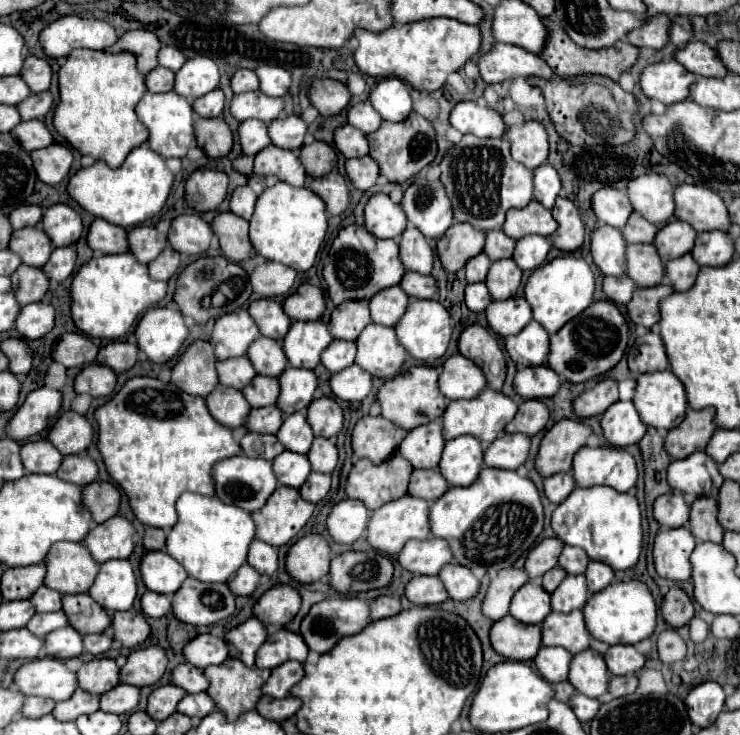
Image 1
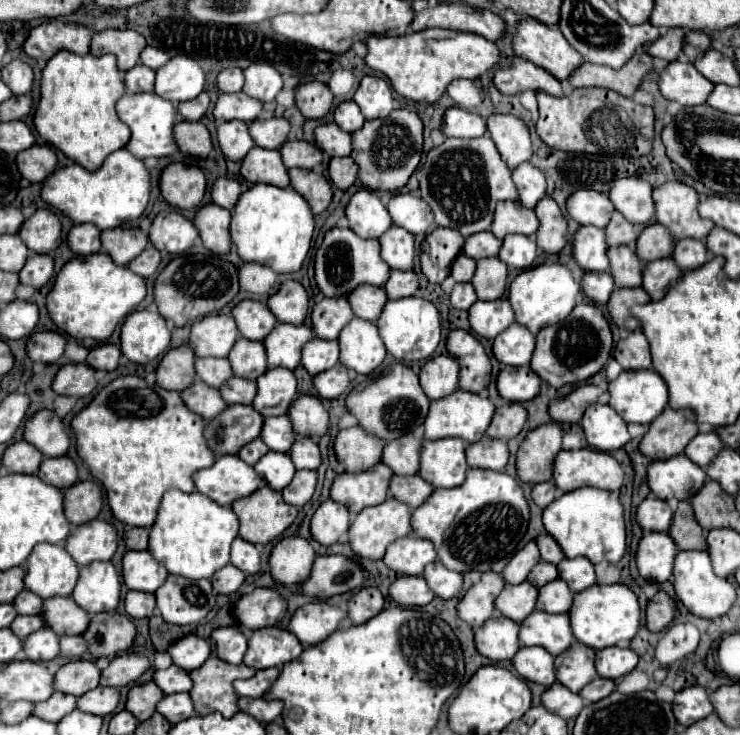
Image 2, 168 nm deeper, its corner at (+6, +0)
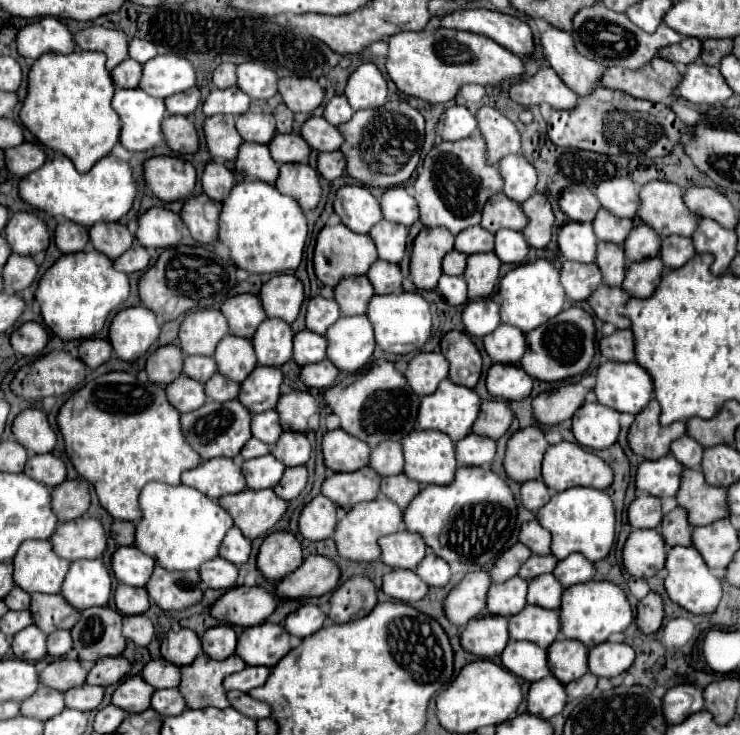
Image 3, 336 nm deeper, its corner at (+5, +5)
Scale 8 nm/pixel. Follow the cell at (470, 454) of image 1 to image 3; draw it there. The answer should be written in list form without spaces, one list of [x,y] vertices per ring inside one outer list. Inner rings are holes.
[[[413,430],[403,438],[403,474],[419,484],[451,484],[455,480],[455,444],[443,432]]]

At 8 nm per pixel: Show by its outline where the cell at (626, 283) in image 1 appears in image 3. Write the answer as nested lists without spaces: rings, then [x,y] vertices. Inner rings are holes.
[[[563,262],[561,268],[561,284],[567,296],[573,302],[587,300],[599,284],[603,284],[603,276],[597,264],[583,264],[583,262]]]

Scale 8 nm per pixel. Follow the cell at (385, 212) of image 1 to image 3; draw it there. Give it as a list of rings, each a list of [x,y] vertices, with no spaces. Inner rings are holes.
[[[343,186],[339,188],[333,204],[341,222],[357,234],[367,234],[375,222],[383,220],[377,198],[365,186]]]

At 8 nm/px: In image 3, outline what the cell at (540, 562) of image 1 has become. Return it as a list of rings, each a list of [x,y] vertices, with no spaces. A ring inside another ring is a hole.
[[[515,544],[515,546],[511,546],[497,562],[495,562],[495,566],[493,566],[493,570],[491,570],[491,578],[493,578],[493,582],[505,582],[505,580],[509,580],[509,578],[513,578],[517,572],[519,572],[519,568],[527,562],[527,558],[531,556],[533,552],[525,546],[525,544]]]

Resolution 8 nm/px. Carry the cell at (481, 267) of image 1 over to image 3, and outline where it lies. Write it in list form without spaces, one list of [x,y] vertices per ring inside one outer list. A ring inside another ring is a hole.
[[[457,250],[449,252],[443,258],[443,272],[449,274],[449,276],[463,276],[465,266],[467,266],[467,256],[461,254],[461,252],[457,252]]]

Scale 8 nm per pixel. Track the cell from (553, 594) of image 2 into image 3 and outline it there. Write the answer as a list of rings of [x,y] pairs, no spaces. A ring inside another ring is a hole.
[[[539,576],[539,580],[529,582],[529,594],[527,594],[527,604],[537,604],[543,608],[553,608],[557,610],[561,604],[561,594],[563,586],[555,576]]]

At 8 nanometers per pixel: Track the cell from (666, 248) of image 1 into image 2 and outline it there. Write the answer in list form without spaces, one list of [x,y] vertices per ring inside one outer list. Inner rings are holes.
[[[648,225],[636,239],[636,255],[642,263],[650,263],[656,259],[670,257],[674,249],[674,239],[670,237],[668,229],[662,225]]]

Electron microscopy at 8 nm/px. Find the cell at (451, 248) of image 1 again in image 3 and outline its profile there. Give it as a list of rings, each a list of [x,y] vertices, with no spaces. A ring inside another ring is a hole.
[[[423,228],[413,242],[411,276],[417,288],[433,290],[441,278],[441,260],[455,246],[455,236],[445,228]]]

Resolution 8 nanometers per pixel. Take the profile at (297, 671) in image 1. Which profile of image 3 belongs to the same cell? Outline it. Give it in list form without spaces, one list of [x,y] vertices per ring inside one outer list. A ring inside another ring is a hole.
[[[247,666],[245,670],[241,670],[239,674],[231,674],[225,678],[223,686],[227,690],[239,690],[239,692],[249,692],[257,686],[263,686],[269,678],[269,668],[263,666]]]

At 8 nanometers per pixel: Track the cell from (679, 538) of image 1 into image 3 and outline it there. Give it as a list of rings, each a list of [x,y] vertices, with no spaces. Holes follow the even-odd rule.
[[[633,530],[623,548],[623,564],[637,578],[651,578],[665,568],[667,544],[659,530]]]

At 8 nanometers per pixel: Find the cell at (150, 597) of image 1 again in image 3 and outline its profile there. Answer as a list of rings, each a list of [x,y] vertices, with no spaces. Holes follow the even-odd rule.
[[[119,584],[115,590],[115,604],[121,614],[145,614],[149,610],[149,596],[145,588]]]

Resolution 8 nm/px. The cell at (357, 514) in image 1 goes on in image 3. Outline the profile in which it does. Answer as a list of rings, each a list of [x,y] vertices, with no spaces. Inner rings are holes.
[[[315,496],[299,516],[299,532],[307,540],[325,540],[335,534],[339,506],[325,496]]]

